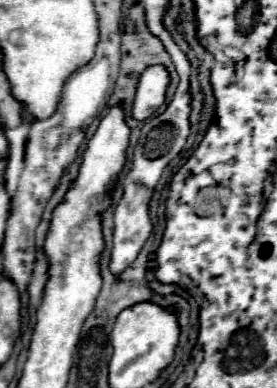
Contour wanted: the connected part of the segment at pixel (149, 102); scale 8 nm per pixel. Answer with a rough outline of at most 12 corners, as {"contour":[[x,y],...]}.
{"contour":[[142,71],[132,119],[144,121],[164,103],[168,71]]}

